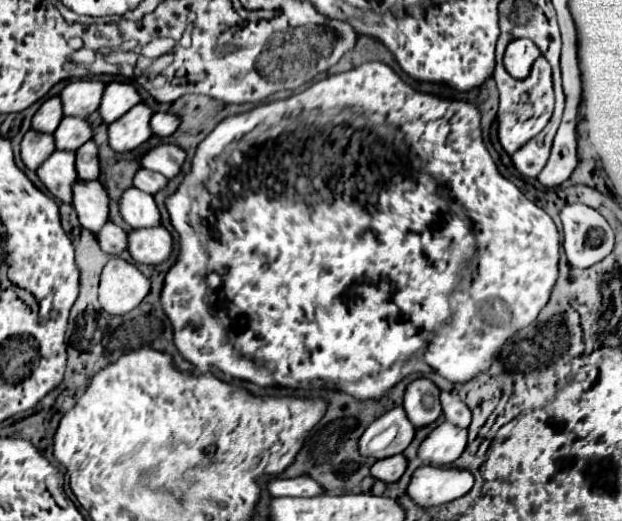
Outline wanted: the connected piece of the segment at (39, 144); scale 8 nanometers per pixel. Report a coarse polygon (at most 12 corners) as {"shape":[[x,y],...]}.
{"shape":[[29,129],[21,159],[35,171],[55,151],[53,135]]}

